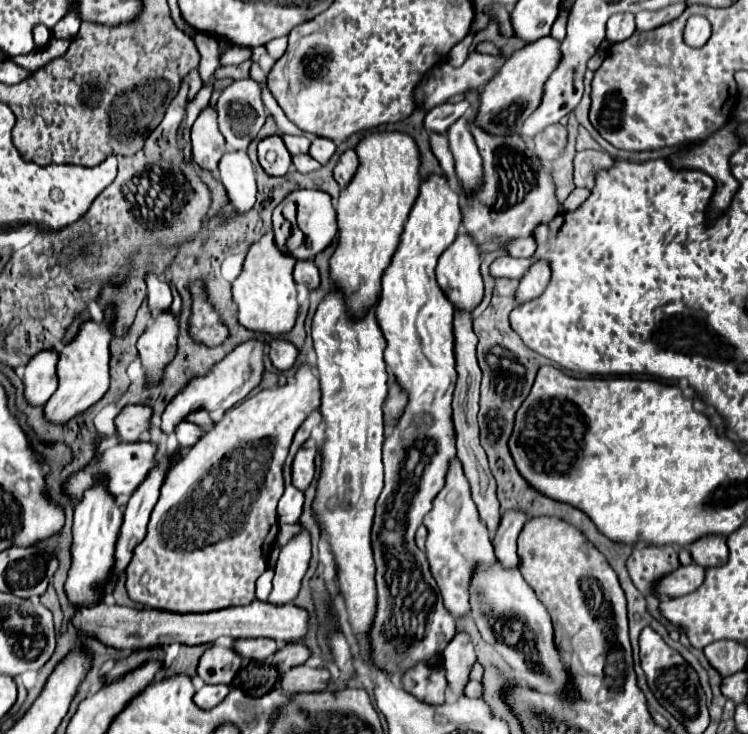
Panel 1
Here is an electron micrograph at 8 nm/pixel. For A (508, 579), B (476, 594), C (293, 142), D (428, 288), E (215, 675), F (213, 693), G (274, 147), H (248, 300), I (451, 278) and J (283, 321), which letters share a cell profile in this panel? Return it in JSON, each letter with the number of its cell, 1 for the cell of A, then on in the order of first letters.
{"A":1,"B":1,"C":2,"D":3,"E":4,"F":5,"G":6,"H":7,"I":8,"J":7}

